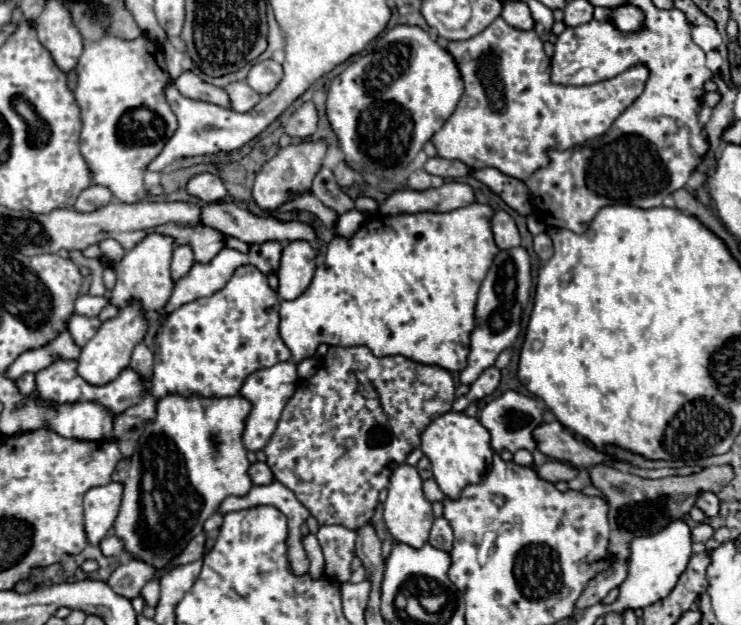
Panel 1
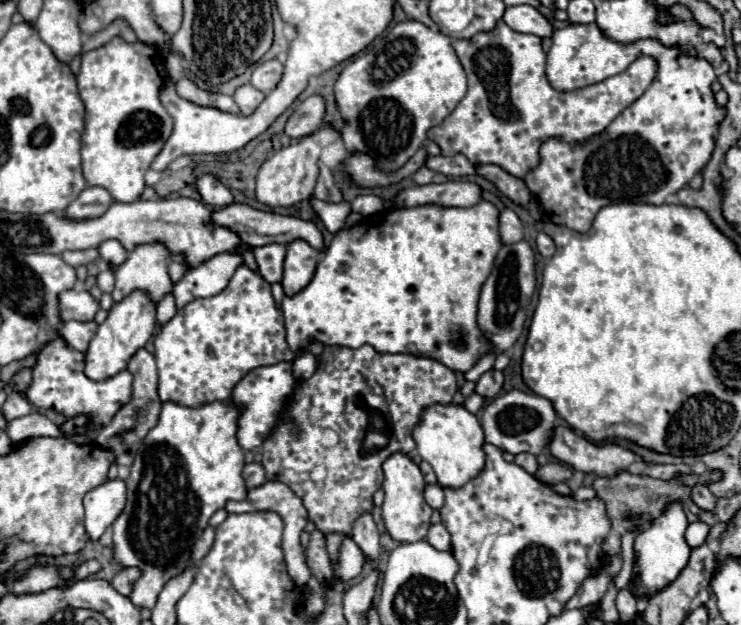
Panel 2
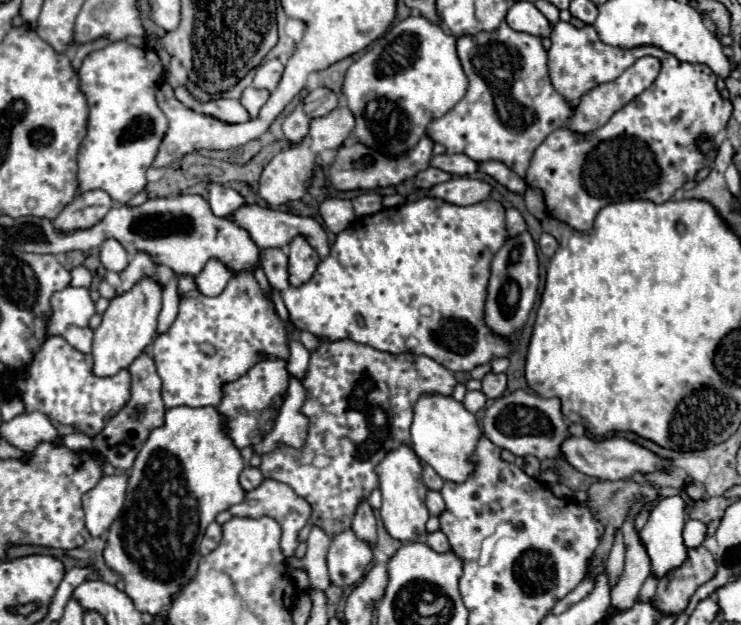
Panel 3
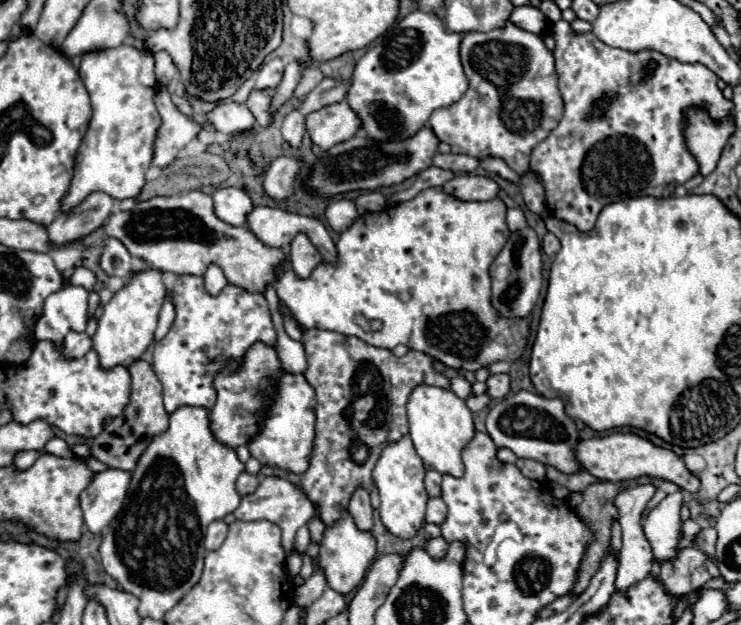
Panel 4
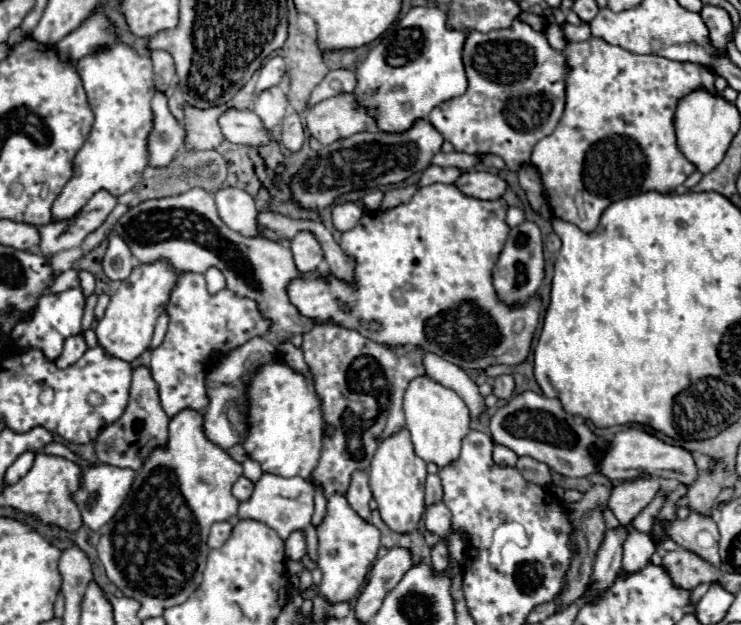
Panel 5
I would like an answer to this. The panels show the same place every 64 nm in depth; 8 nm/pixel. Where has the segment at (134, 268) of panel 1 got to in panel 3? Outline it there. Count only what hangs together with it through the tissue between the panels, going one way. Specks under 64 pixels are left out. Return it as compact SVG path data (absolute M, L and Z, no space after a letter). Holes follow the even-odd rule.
M138 252L138 254L134 256L134 260L128 264L128 268L120 274L122 284L118 286L116 294L122 294L122 292L130 290L136 282L140 282L140 280L146 278L146 276L154 276L154 278L156 278L156 264L152 262L152 258L150 258L148 254Z

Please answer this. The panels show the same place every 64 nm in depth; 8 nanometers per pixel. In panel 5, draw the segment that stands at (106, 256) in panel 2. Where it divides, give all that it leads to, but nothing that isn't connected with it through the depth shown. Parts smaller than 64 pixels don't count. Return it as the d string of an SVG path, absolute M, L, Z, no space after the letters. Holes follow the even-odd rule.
M118 234L110 236L102 266L110 280L124 280L130 276L130 272L134 268L134 256L132 256L128 244Z

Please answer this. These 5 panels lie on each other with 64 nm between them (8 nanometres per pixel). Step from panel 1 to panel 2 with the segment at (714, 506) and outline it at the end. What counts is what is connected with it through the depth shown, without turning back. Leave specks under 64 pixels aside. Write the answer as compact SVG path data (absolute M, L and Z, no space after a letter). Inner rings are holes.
M694 484L692 492L690 492L690 498L702 510L712 510L714 504L716 504L716 496L712 496L712 492L708 490L706 484Z

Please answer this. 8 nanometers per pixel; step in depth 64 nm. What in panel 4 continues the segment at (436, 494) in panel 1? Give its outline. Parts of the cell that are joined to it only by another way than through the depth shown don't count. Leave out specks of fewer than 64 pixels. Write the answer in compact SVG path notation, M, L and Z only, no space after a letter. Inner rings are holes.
M430 498L428 500L428 508L426 508L426 522L428 524L442 524L446 520L446 504L442 502L442 498Z

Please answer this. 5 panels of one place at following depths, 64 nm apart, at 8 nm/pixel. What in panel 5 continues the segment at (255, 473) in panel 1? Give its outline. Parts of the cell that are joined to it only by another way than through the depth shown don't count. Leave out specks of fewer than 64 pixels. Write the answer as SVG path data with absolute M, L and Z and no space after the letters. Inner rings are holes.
M240 476L232 488L232 494L238 502L246 502L250 496L252 496L252 488L254 488L254 482L250 482L248 478Z

